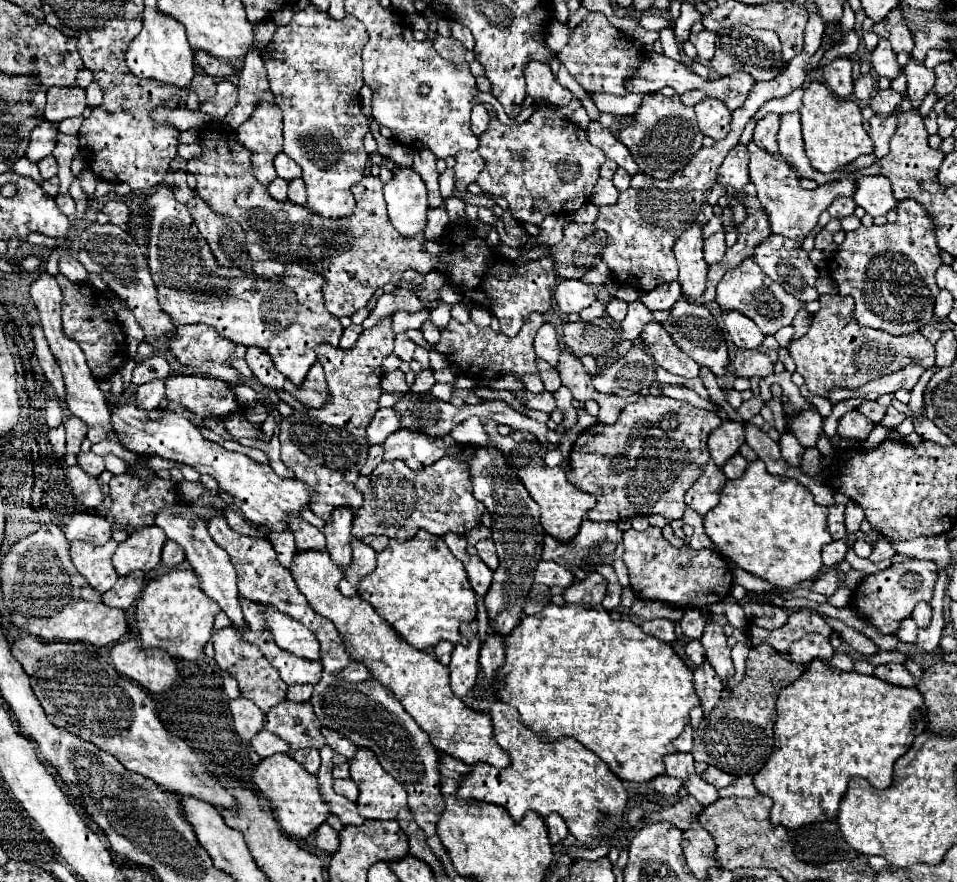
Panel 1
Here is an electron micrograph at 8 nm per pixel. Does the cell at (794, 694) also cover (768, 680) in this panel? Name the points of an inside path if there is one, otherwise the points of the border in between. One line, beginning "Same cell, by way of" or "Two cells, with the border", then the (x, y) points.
Two cells, with the border (763, 768), (773, 752), (775, 742), (774, 724), (778, 717), (776, 702), (779, 691), (794, 683), (804, 673), (806, 666)

